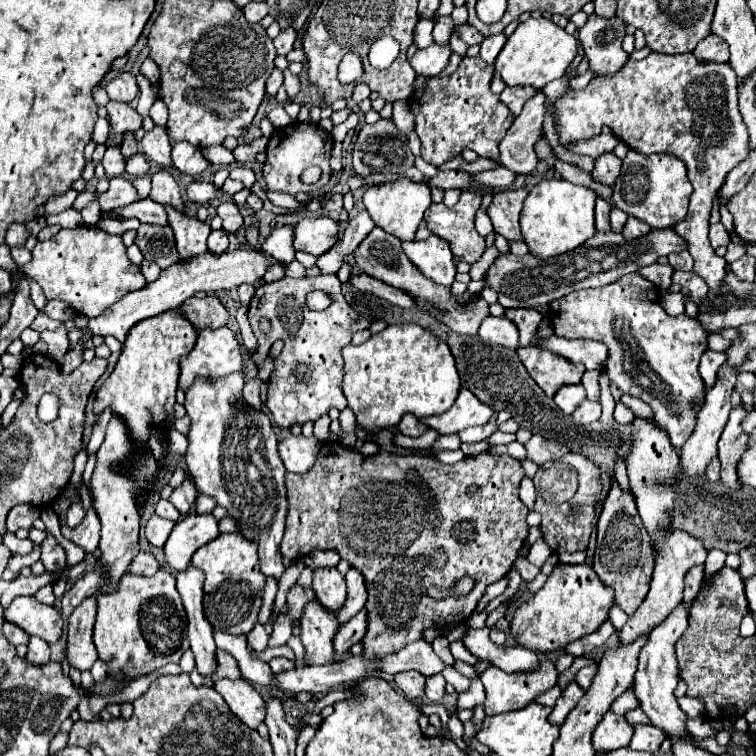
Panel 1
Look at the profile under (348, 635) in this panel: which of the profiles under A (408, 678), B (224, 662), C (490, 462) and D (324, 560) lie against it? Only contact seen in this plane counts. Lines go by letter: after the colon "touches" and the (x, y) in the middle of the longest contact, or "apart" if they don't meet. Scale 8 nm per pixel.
A: apart
B: apart
C: touches (366, 624)
D: apart

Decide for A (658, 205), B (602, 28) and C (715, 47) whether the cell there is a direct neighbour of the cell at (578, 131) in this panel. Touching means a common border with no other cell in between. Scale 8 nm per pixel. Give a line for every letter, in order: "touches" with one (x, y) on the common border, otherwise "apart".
A: touches (686, 175)
B: touches (615, 73)
C: touches (707, 61)

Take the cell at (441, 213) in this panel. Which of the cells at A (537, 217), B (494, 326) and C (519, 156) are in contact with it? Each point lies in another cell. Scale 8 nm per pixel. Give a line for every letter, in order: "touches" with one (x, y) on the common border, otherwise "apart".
A: apart
B: apart
C: apart

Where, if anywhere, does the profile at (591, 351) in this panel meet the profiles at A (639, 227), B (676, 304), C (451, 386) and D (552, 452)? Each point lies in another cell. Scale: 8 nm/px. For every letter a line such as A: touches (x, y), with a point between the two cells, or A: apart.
A: apart
B: apart
C: apart
D: apart

